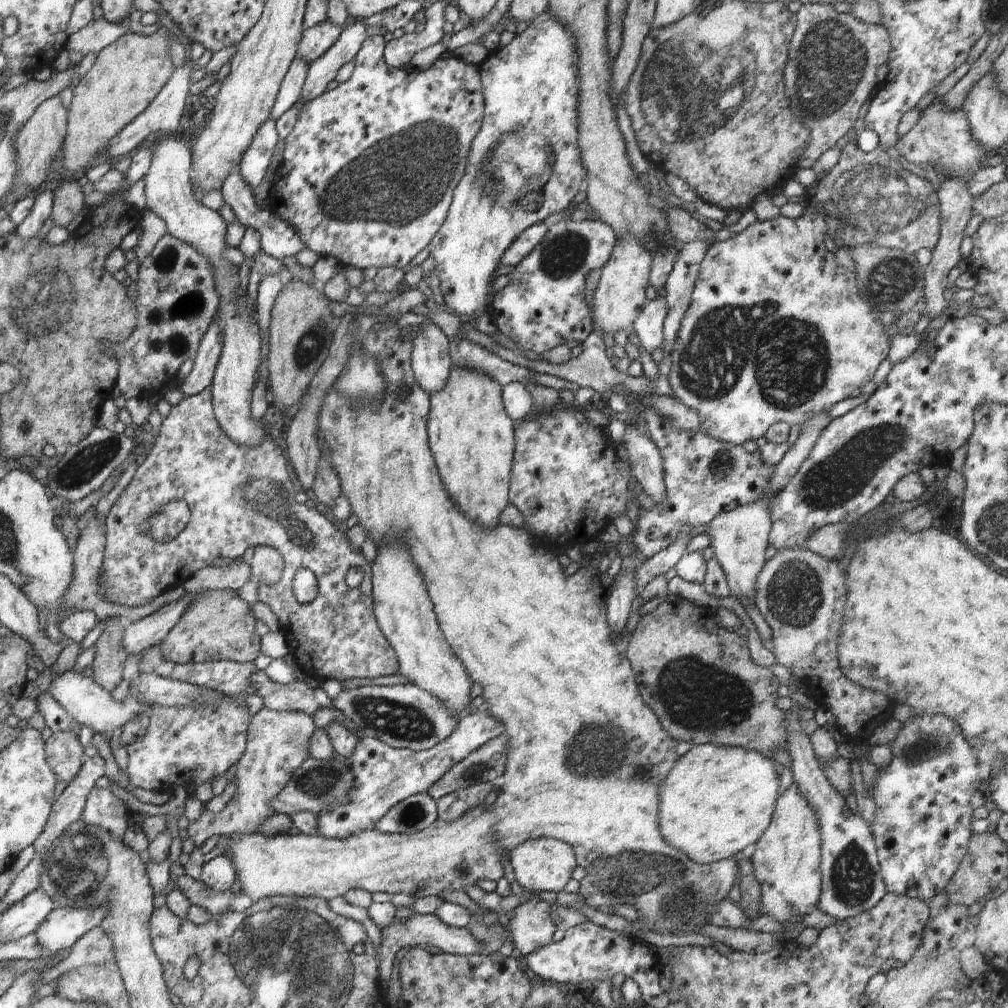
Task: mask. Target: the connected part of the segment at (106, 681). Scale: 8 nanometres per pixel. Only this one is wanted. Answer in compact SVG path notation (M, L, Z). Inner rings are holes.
M120 617L108 618L106 629L97 640L95 657L91 664L93 676L91 679L108 692L112 692L122 680L124 662L128 655L120 646L126 621Z

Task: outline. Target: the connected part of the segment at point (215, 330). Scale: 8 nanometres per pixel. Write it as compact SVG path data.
M214 320L202 337L193 369L180 386L184 397L191 397L210 389L218 359L222 350L222 331Z

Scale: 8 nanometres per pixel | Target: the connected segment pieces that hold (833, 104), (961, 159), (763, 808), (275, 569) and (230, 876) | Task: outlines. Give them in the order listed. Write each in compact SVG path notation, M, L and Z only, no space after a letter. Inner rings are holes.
M804 3L802 8L800 8L795 15L795 31L791 38L789 55L783 74L784 78L786 78L786 96L788 96L788 102L790 102L790 108L794 110L794 116L799 119L799 122L809 129L809 141L798 159L797 166L800 168L810 168L816 161L822 162L827 152L832 147L836 146L836 142L838 142L838 140L840 140L848 130L853 128L853 124L857 121L860 108L862 108L862 105L873 96L875 90L879 86L876 81L876 72L878 72L878 68L888 60L891 49L891 40L885 26L864 22L859 18L856 18L852 13L838 13L834 9L833 5L827 5L824 3Z
M944 96L936 98L921 112L919 121L898 139L891 152L895 158L902 156L908 162L918 166L923 167L929 162L935 162L949 170L953 169L955 172L949 171L945 176L962 179L966 186L969 186L968 182L974 172L980 166L986 166L985 158L988 156L984 147L980 148L973 137L966 113L961 108L950 110L945 103Z
M710 743L694 745L674 763L658 787L657 817L662 838L701 865L730 859L749 844L754 844L768 828L780 796L773 761L759 752L740 747L719 747Z
M258 545L254 547L254 555L249 567L254 580L264 581L268 586L274 586L282 578L285 562L275 548Z
M225 854L204 864L198 877L198 881L217 893L230 891L230 887L236 879L234 867Z

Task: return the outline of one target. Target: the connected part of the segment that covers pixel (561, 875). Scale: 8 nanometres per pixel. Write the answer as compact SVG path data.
M542 837L524 841L509 852L515 880L527 891L562 892L577 866L573 848L558 839Z

